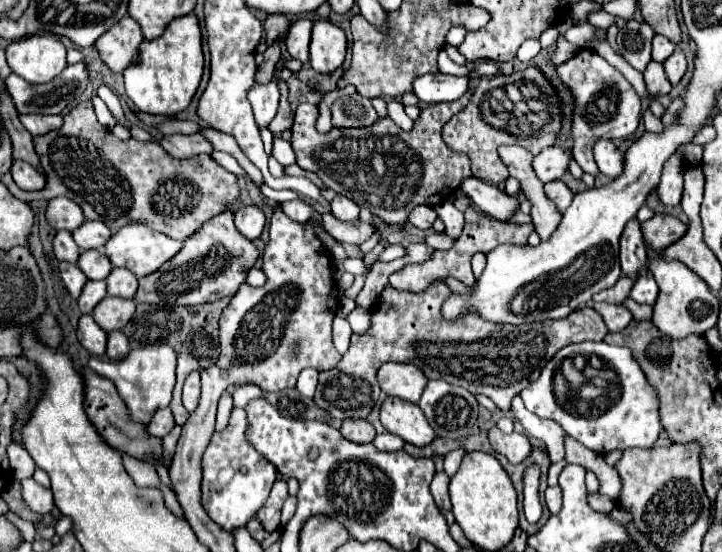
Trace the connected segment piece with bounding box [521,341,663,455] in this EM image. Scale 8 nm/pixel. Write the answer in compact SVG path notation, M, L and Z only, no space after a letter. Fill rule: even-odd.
M585 341L585 343L575 343L569 347L563 347L541 371L539 379L529 383L523 391L521 397L525 401L525 407L535 413L537 417L543 419L553 419L557 421L573 439L589 447L591 451L605 455L609 451L625 451L629 447L641 447L649 449L655 445L659 433L661 433L661 419L659 419L659 399L657 399L657 389L645 379L645 373L641 371L639 363L633 359L633 353L629 347L615 347L607 343L595 343L595 341ZM577 353L593 353L599 355L613 371L615 371L615 383L611 395L605 399L605 393L599 389L595 391L597 395L585 397L581 391L575 391L571 385L561 387L557 379L561 379L561 363L565 357L577 355ZM563 389L567 393L563 393ZM601 393L601 395L599 395Z

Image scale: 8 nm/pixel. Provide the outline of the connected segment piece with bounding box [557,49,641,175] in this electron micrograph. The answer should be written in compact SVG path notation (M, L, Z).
M581 49L567 63L559 65L557 77L573 95L573 159L585 173L597 175L599 169L593 159L593 143L599 139L615 139L615 135L635 133L641 119L639 95L615 67L591 49Z

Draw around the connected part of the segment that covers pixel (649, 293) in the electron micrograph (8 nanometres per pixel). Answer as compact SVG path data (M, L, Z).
M647 271L643 273L637 283L633 285L631 289L631 297L637 301L637 303L647 303L647 305L655 305L655 299L657 299L657 293L659 293L659 287L653 279L653 275Z

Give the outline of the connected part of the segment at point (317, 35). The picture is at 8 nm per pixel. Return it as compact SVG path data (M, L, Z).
M317 19L313 25L309 47L311 67L319 73L333 73L343 65L345 51L347 51L347 37L343 29L339 29L331 21Z

